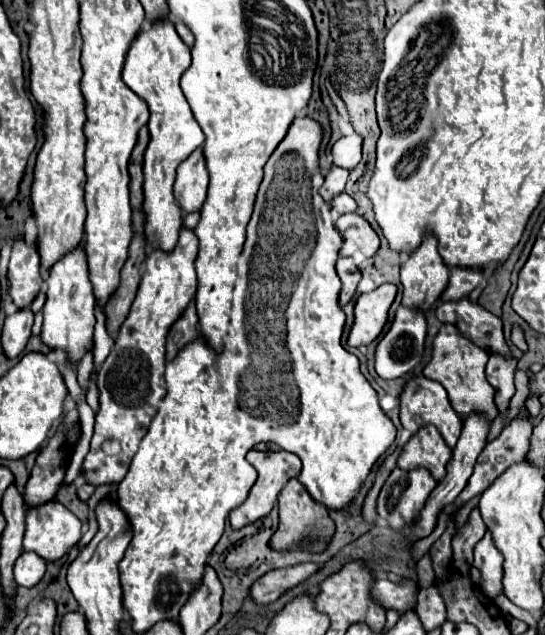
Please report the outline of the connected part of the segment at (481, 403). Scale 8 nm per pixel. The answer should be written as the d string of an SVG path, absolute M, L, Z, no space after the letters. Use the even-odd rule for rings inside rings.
M442 325L440 333L434 339L434 347L432 347L432 359L430 363L424 367L424 377L434 379L438 383L444 385L444 389L448 391L450 403L454 407L456 413L460 413L462 419L468 419L470 413L484 413L488 423L492 423L498 415L498 409L494 405L494 389L492 385L486 381L484 375L484 367L488 363L488 355L484 349L474 347L472 343L468 343L468 339L464 339L456 327L452 325Z

